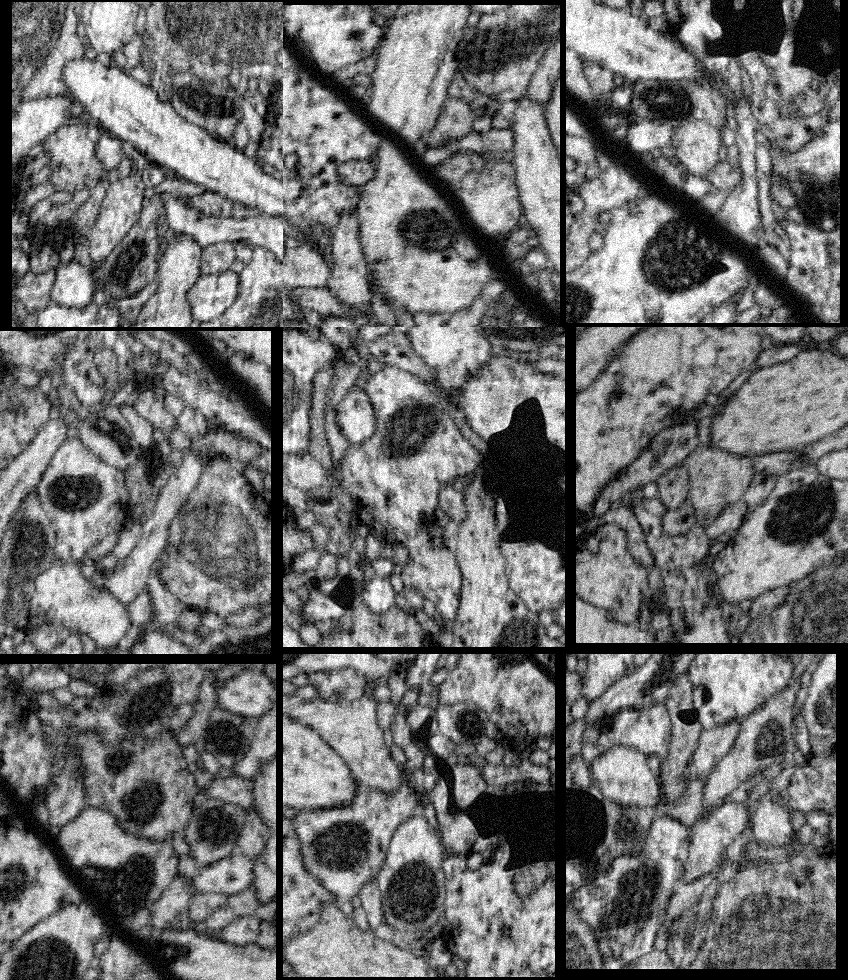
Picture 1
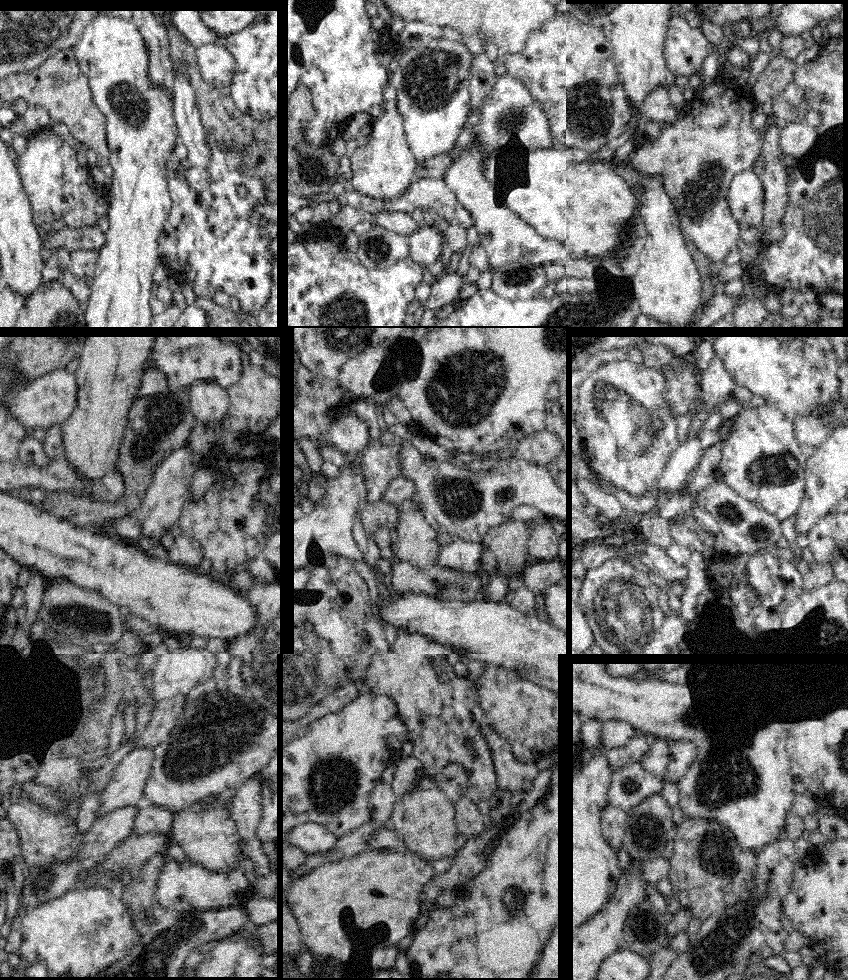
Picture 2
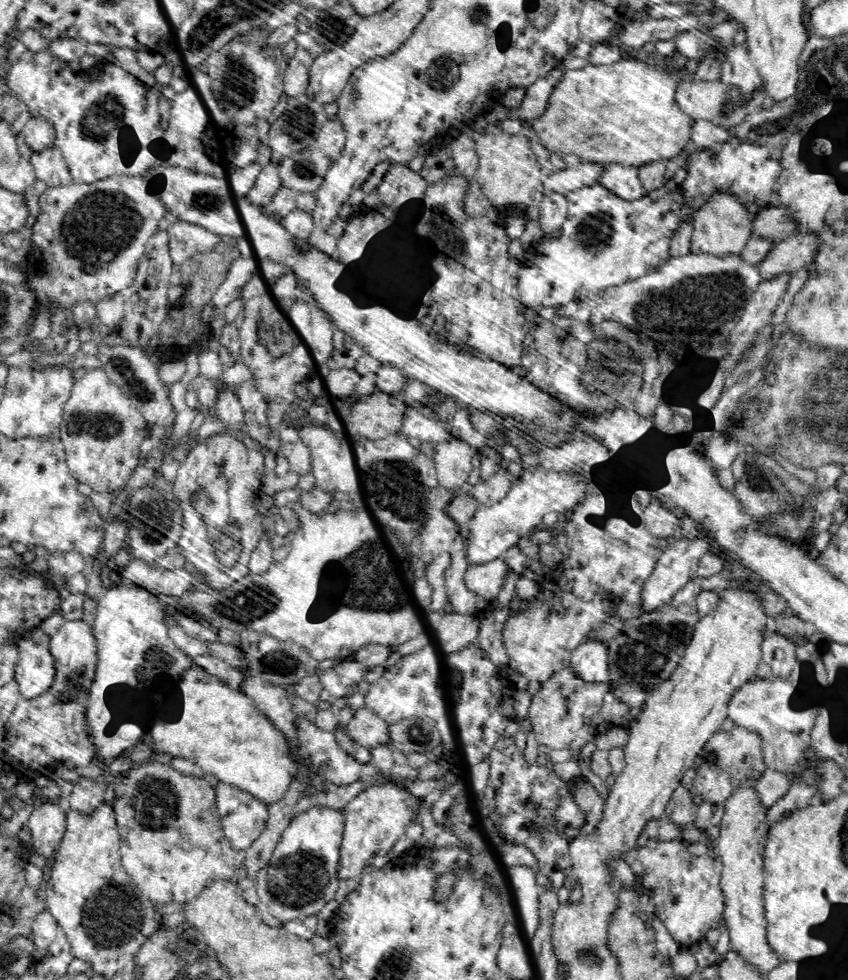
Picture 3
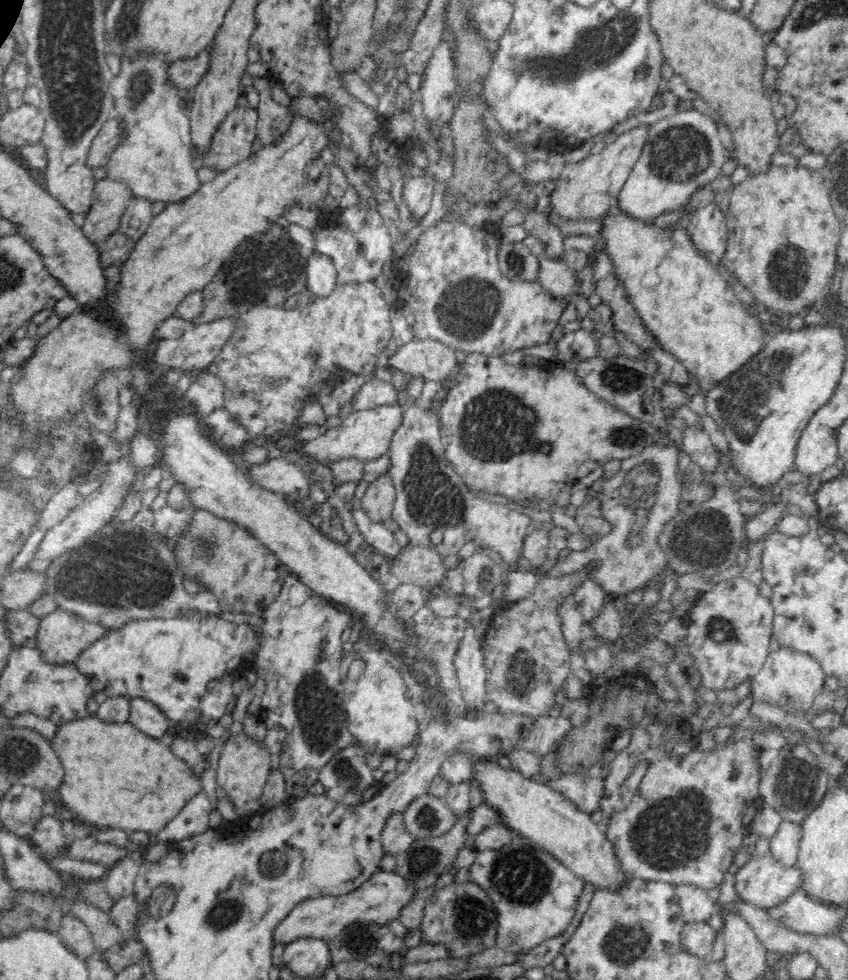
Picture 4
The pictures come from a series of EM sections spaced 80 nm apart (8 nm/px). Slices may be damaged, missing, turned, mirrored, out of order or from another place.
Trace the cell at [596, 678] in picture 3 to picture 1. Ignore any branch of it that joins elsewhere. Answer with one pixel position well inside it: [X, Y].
[75, 286]

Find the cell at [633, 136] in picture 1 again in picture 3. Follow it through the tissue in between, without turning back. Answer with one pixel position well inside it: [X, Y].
[420, 422]

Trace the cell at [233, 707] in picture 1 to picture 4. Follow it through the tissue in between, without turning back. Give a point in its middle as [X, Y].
[308, 956]

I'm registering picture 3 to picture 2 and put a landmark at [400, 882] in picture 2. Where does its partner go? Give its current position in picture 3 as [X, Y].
[554, 123]

